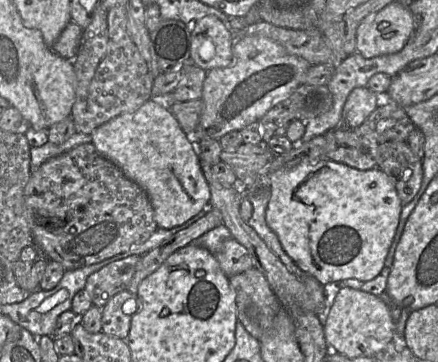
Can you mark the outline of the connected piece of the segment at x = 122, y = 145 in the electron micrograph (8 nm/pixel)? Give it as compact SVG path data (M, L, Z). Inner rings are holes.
M150 99L136 111L123 113L100 125L91 133L91 137L96 150L147 193L158 228L172 229L184 224L210 201L211 192L201 169L194 140L182 130L170 110L161 104Z

